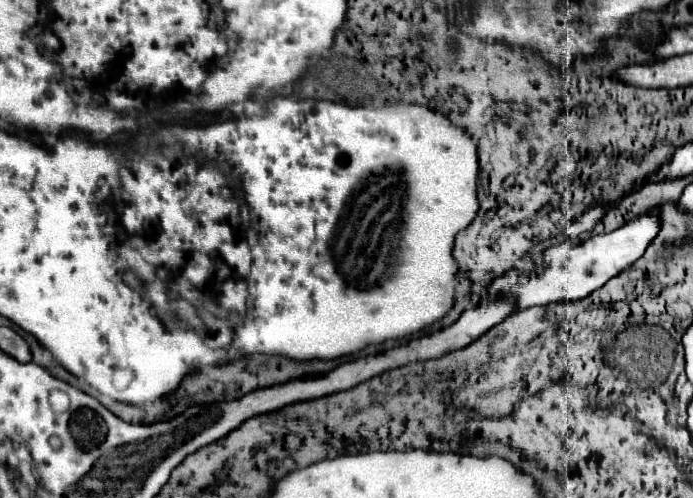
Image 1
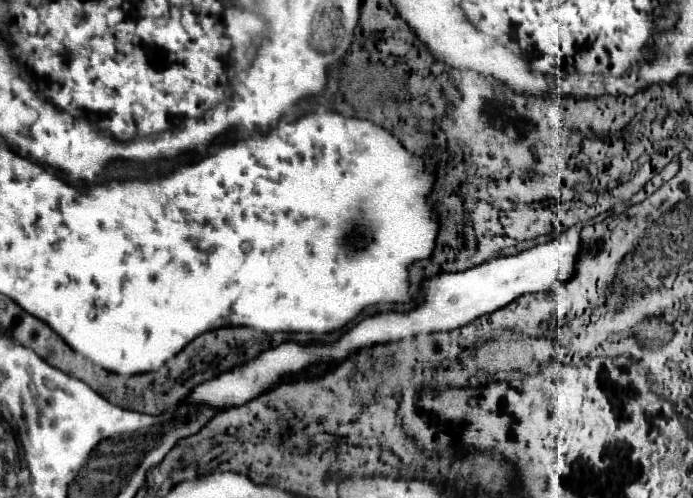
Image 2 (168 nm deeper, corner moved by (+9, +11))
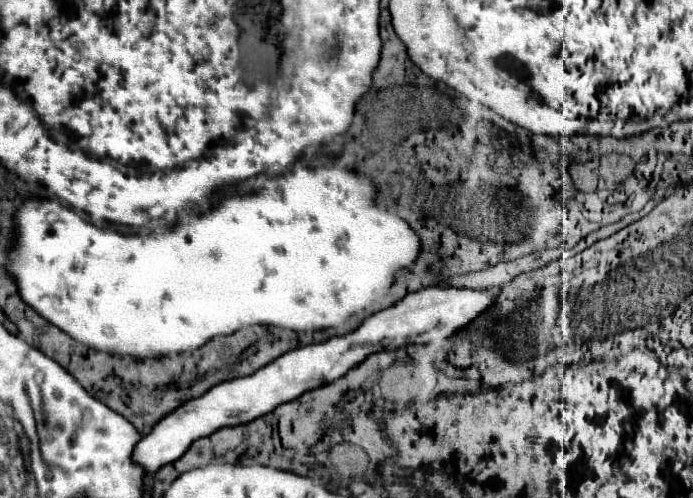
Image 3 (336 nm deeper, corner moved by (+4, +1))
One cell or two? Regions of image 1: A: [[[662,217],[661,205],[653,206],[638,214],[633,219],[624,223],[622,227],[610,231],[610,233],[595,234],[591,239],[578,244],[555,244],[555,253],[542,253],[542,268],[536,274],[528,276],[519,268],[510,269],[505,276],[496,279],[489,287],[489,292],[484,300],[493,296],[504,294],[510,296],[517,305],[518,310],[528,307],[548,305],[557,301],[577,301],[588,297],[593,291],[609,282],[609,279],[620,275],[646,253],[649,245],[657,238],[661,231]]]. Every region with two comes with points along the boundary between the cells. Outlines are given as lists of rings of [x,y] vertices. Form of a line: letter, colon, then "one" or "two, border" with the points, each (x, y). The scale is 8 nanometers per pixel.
A: one

